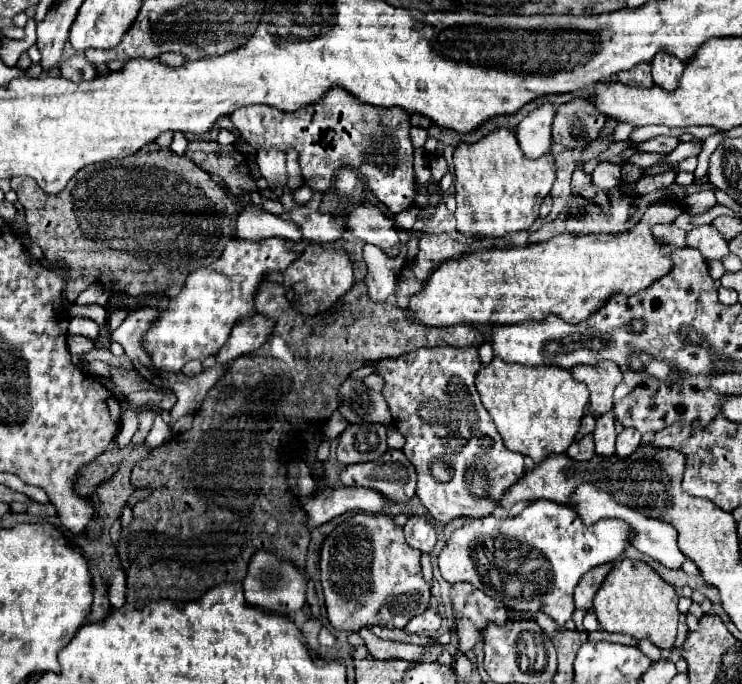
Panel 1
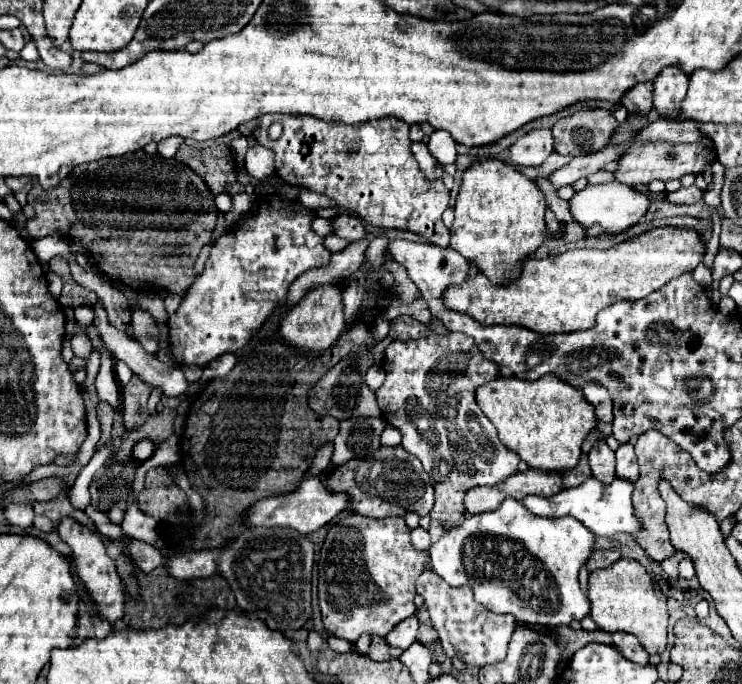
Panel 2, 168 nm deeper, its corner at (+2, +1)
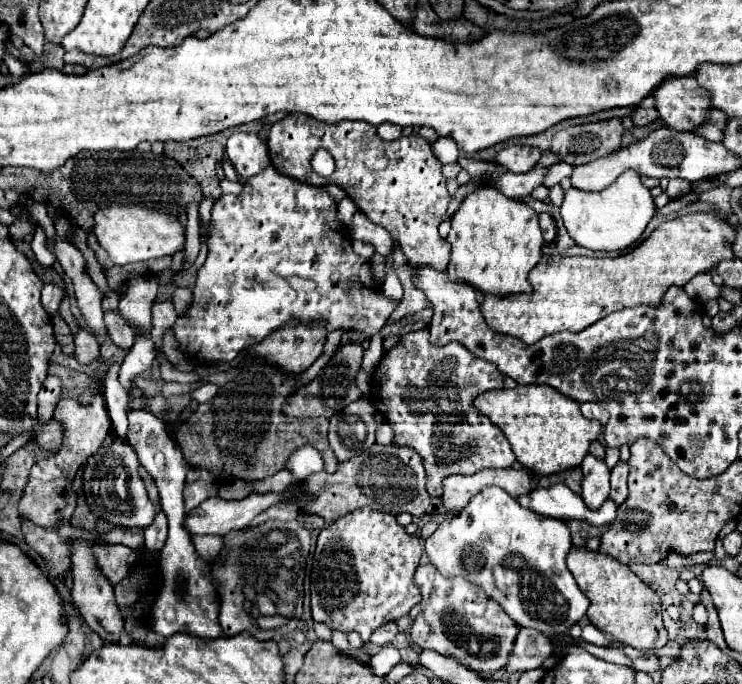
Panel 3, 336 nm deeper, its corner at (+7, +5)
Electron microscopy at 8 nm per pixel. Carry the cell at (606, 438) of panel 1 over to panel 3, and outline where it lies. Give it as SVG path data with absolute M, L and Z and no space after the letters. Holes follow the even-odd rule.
M587 455L581 463L583 471L583 501L595 511L609 497L609 469L601 459Z

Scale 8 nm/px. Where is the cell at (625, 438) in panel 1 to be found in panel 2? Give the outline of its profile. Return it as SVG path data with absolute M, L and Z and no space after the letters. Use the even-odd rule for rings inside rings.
M624 443L616 449L616 475L622 479L630 479L636 481L638 477L638 463L636 463L636 455L634 455L634 445L632 443Z

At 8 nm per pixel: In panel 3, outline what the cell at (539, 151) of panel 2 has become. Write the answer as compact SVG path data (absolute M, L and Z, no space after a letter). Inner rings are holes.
M511 145L511 147L505 147L503 151L499 151L495 161L511 173L527 173L537 165L539 157L541 157L539 149L523 147L523 145Z

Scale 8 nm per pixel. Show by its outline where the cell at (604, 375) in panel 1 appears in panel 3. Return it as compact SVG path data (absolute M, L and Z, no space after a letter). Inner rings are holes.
M581 403L581 413L583 413L587 419L597 419L601 425L605 425L607 419L609 419L607 409L603 409L603 407L597 405L597 403Z

